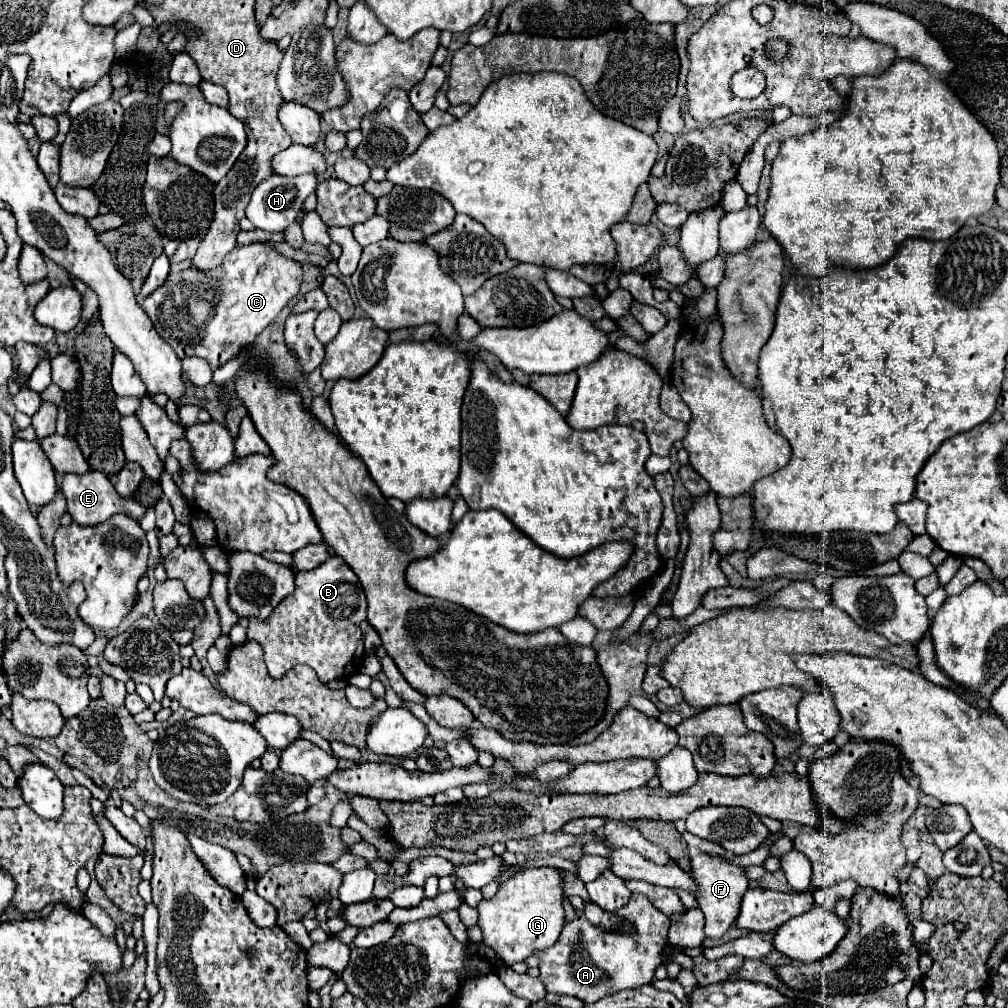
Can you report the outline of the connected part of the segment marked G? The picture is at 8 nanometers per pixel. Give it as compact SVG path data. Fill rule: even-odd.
M545 866L519 872L503 882L491 900L481 900L477 924L483 930L483 942L491 946L507 966L533 956L559 938L565 924L563 900L563 874L559 868Z

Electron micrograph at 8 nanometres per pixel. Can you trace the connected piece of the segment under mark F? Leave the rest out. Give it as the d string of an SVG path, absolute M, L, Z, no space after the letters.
M699 852L691 858L691 868L693 868L691 876L695 878L695 882L699 882L697 902L705 914L705 934L707 934L707 938L721 938L725 934L725 930L729 926L733 926L739 916L741 898L743 898L745 890L749 888L747 872L745 872L745 868L731 864L721 856L711 856L705 852Z

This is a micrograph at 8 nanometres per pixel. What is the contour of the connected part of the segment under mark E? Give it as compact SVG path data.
M87 472L83 476L79 474L65 474L63 476L63 494L67 498L67 512L73 516L73 520L81 526L95 526L107 518L111 518L113 514L127 514L135 520L139 520L139 516L145 514L145 506L141 506L137 500L133 498L121 498L119 492L115 490L115 486L111 484L111 480L101 474L101 472Z

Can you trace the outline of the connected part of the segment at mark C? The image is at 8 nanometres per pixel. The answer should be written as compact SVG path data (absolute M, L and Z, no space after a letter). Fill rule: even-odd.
M255 242L247 246L237 246L231 254L227 254L223 264L215 270L209 270L209 274L195 274L195 270L191 268L179 274L171 272L165 284L143 300L143 310L151 318L155 330L165 338L165 342L179 358L199 356L209 362L211 370L217 370L233 356L237 356L243 346L253 344L257 334L277 318L283 306L287 306L287 302L297 296L301 278L303 270L299 262L277 254L267 244Z

